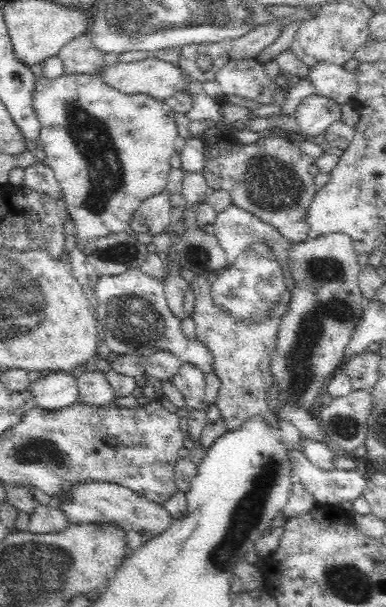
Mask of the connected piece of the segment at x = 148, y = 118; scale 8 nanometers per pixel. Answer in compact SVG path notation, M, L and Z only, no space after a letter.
M64 73L62 76L55 79L48 79L48 77L41 75L36 78L32 95L33 99L31 100L31 103L37 114L37 119L41 124L41 130L37 136L39 146L44 148L46 152L44 160L54 171L55 178L62 189L63 197L66 199L69 218L71 218L75 224L75 229L77 230L76 248L86 255L86 252L89 249L88 242L90 242L90 240L95 240L112 234L120 234L120 232L129 230L130 217L132 216L132 213L137 210L138 205L141 202L144 202L146 198L158 195L164 190L167 185L168 173L171 168L168 161L173 155L176 155L176 152L179 150L179 137L175 118L172 116L171 111L166 105L163 102L158 101L156 98L146 96L145 93L122 93L120 90L108 85L108 83L104 83L102 77L96 75L96 73L91 73L90 75L72 75Z

